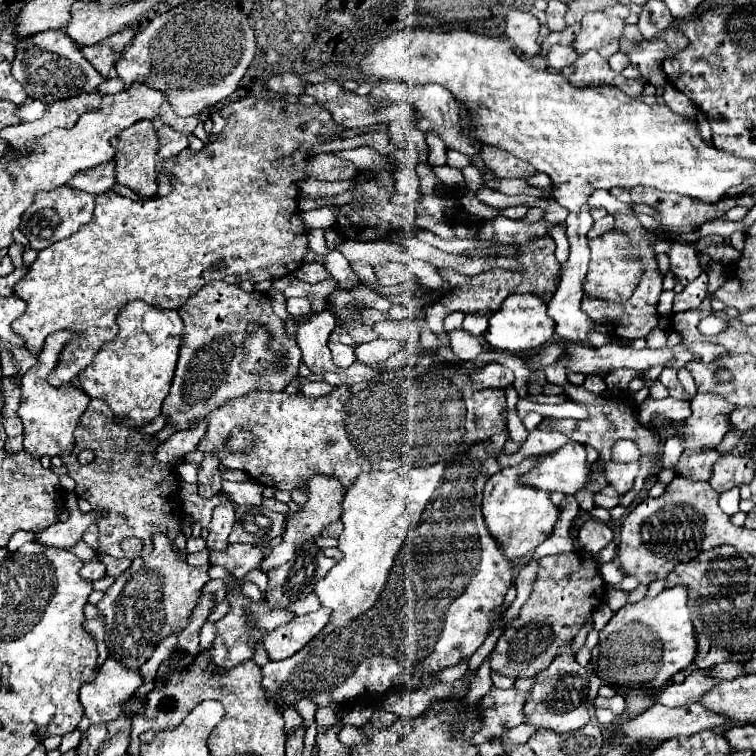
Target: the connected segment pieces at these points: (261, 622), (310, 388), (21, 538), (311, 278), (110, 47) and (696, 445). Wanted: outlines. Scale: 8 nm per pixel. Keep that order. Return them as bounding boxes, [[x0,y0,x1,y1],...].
[[209,565,295,673],[301,381,333,397],[7,531,35,553],[293,263,331,283],[81,27,137,75],[677,393,733,451]]

